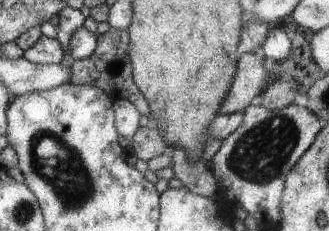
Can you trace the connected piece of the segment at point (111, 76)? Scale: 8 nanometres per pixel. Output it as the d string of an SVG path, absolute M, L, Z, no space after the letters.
M109 27L106 32L98 35L95 50L85 58L75 59L69 68L69 82L74 85L85 85L104 90L112 99L128 100L134 104L140 115L145 115L149 118L149 125L152 125L146 100L133 82L132 66L128 57L127 30Z

